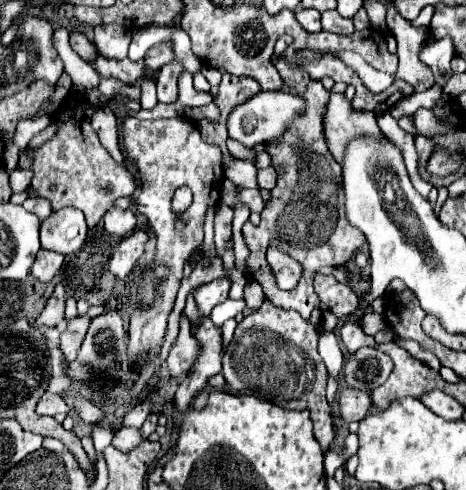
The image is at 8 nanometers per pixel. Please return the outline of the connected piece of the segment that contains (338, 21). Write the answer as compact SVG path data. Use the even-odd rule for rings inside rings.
M324 11L324 13L322 13L322 27L324 27L324 31L338 33L338 35L354 33L354 23L352 23L352 19L340 17L336 11Z

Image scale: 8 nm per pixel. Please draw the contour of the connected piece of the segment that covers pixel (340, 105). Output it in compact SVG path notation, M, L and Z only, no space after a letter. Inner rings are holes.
M330 93L330 103L324 117L324 131L326 131L328 149L338 163L344 161L344 147L348 147L348 141L364 133L380 137L380 141L388 141L388 137L378 127L374 113L354 111L350 101L346 101L344 95L336 93Z

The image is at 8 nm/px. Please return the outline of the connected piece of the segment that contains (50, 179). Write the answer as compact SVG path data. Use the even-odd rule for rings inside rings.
M68 95L60 107L52 113L54 121L58 121L58 131L52 139L44 141L36 151L28 147L20 153L20 169L32 169L32 189L36 195L50 201L54 211L64 207L78 207L84 211L88 227L96 227L104 213L112 207L112 203L120 197L128 197L138 189L136 175L118 165L104 145L98 139L98 133L92 129L90 119L98 111L98 103L90 103L86 97Z

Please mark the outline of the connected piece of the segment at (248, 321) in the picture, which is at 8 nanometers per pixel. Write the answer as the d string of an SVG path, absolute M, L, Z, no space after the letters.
M264 299L258 311L246 315L234 333L226 353L224 353L224 379L228 387L236 393L254 395L258 399L272 401L280 407L308 407L314 433L322 447L328 451L334 433L332 433L332 413L326 401L326 381L328 373L324 361L318 353L318 339L322 331L322 313L312 313L310 319L300 317L300 313L290 309L280 309Z

